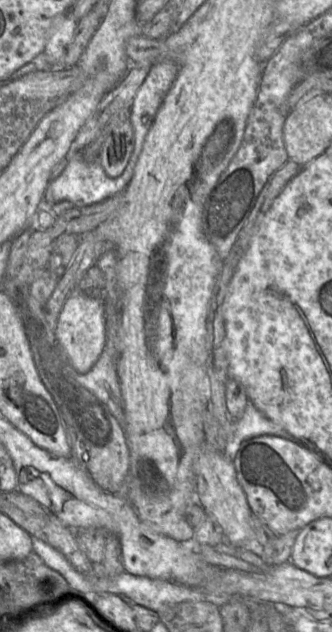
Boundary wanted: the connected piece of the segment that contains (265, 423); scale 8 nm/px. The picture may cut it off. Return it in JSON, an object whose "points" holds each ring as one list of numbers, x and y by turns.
{"points":[[250,400,243,415,232,421,231,441,226,445,225,451,231,459,234,459,240,443,250,438,263,435,290,437,282,426,268,418]]}

